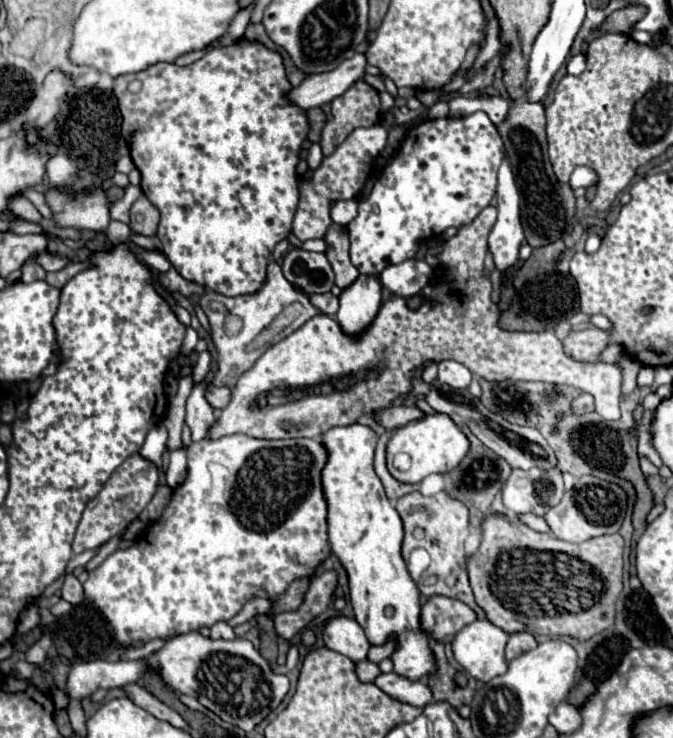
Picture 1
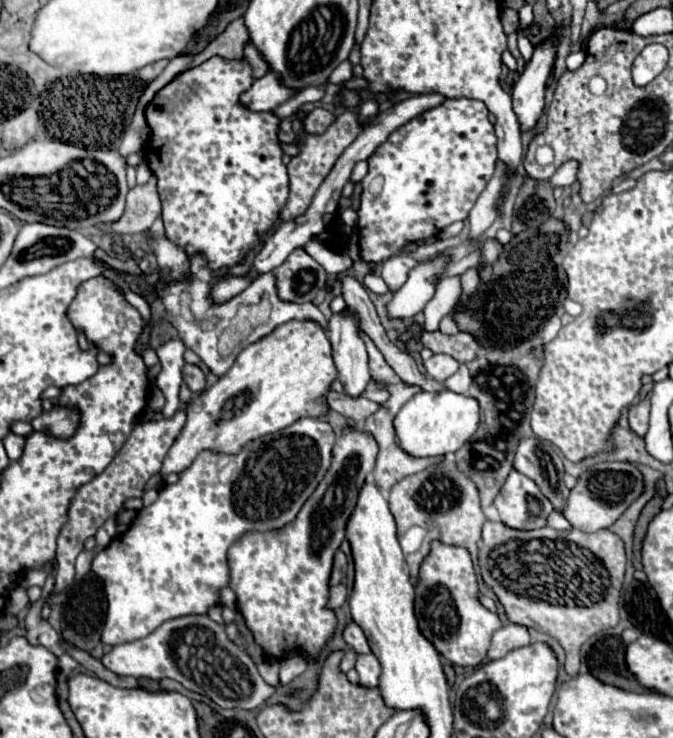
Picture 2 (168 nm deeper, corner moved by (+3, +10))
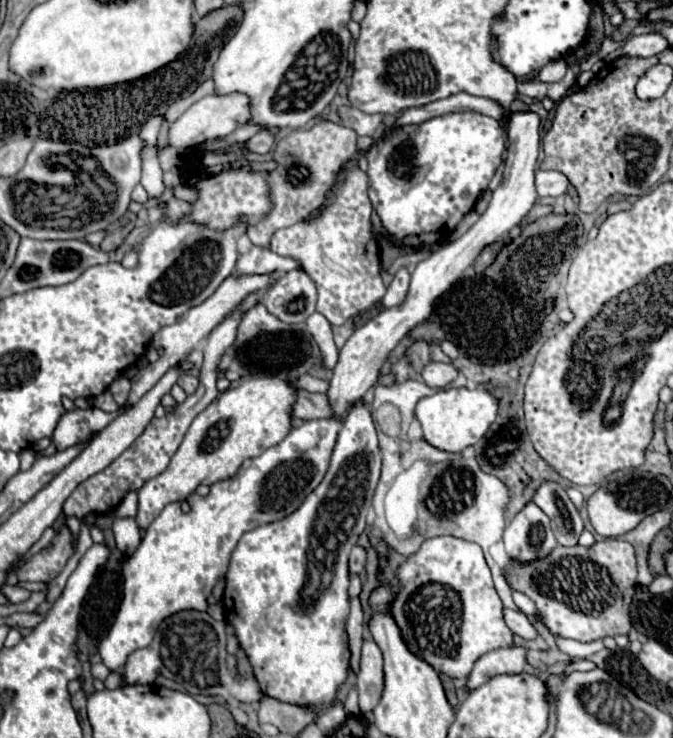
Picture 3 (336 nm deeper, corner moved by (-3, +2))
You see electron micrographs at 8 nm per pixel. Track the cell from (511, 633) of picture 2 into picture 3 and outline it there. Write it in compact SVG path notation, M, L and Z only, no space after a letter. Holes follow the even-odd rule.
M513 645L511 649L495 649L491 653L485 653L475 661L473 671L467 679L467 691L477 689L479 685L487 683L491 677L497 675L515 675L523 671L527 659L527 649Z

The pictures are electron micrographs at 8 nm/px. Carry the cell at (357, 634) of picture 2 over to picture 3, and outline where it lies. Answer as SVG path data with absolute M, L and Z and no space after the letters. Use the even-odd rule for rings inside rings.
M363 641L361 671L357 673L361 711L373 711L383 691L383 655L375 641Z

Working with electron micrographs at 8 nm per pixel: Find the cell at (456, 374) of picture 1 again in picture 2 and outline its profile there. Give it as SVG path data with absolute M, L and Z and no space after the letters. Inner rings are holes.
M433 355L431 359L425 361L427 375L431 375L437 381L449 379L453 373L457 373L457 369L459 369L459 363L449 355Z

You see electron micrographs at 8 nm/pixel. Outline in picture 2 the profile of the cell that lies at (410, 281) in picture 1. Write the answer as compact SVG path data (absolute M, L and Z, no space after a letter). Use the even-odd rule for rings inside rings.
M405 253L393 255L381 265L381 277L389 285L389 289L395 291L407 281L409 271L415 269L417 265L419 265L419 261L415 261L411 255L405 255Z

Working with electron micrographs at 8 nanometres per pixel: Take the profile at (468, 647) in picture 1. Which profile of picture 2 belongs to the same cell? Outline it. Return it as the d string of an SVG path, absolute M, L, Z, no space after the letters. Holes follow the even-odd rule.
M433 541L431 553L425 557L415 589L415 609L421 633L451 663L461 667L477 667L485 661L491 637L503 627L497 613L491 613L477 601L477 577L471 555L463 547L449 547Z

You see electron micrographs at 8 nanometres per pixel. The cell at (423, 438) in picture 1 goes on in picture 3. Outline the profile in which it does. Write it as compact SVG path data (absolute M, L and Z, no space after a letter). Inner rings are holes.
M487 385L475 387L461 387L461 389L441 389L431 397L425 397L417 403L415 415L423 427L423 439L437 449L459 453L469 445L475 445L495 421L499 409L499 399L493 397Z

